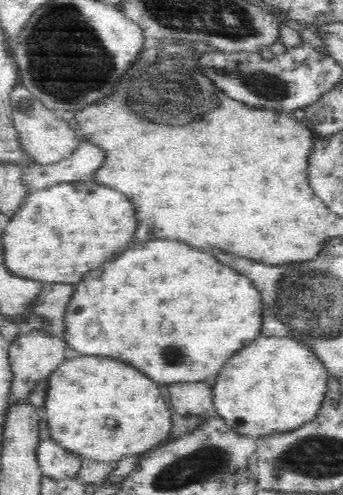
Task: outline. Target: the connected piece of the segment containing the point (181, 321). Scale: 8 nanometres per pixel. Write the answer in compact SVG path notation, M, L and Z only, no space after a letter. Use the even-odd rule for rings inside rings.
M175 240L135 242L113 264L105 264L101 272L87 272L75 286L64 316L63 339L73 354L119 358L155 382L203 382L215 378L237 350L261 334L263 310L261 292L251 280L217 262L211 254ZM165 348L195 352L207 348L209 354L205 360L201 356L197 360L153 360L155 356L163 358Z

